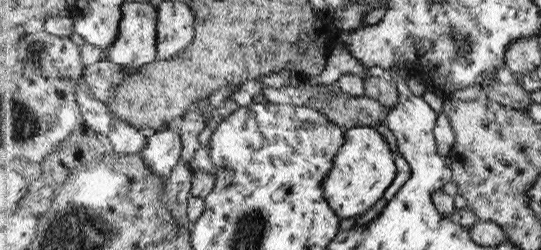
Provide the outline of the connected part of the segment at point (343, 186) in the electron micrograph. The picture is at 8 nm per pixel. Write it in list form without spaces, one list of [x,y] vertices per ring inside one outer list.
[[[374,127],[345,129],[345,142],[334,156],[332,170],[323,182],[323,195],[326,202],[340,217],[357,218],[370,210],[384,194],[397,174],[397,166],[390,146],[384,136]]]

